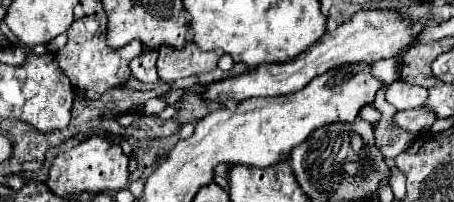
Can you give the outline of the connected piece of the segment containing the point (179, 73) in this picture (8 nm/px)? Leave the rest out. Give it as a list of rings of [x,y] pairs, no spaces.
[[[188,41],[186,49],[182,51],[174,51],[166,45],[162,45],[158,51],[158,75],[166,83],[212,71],[216,69],[218,59],[224,55],[224,51],[200,51],[192,41]]]

